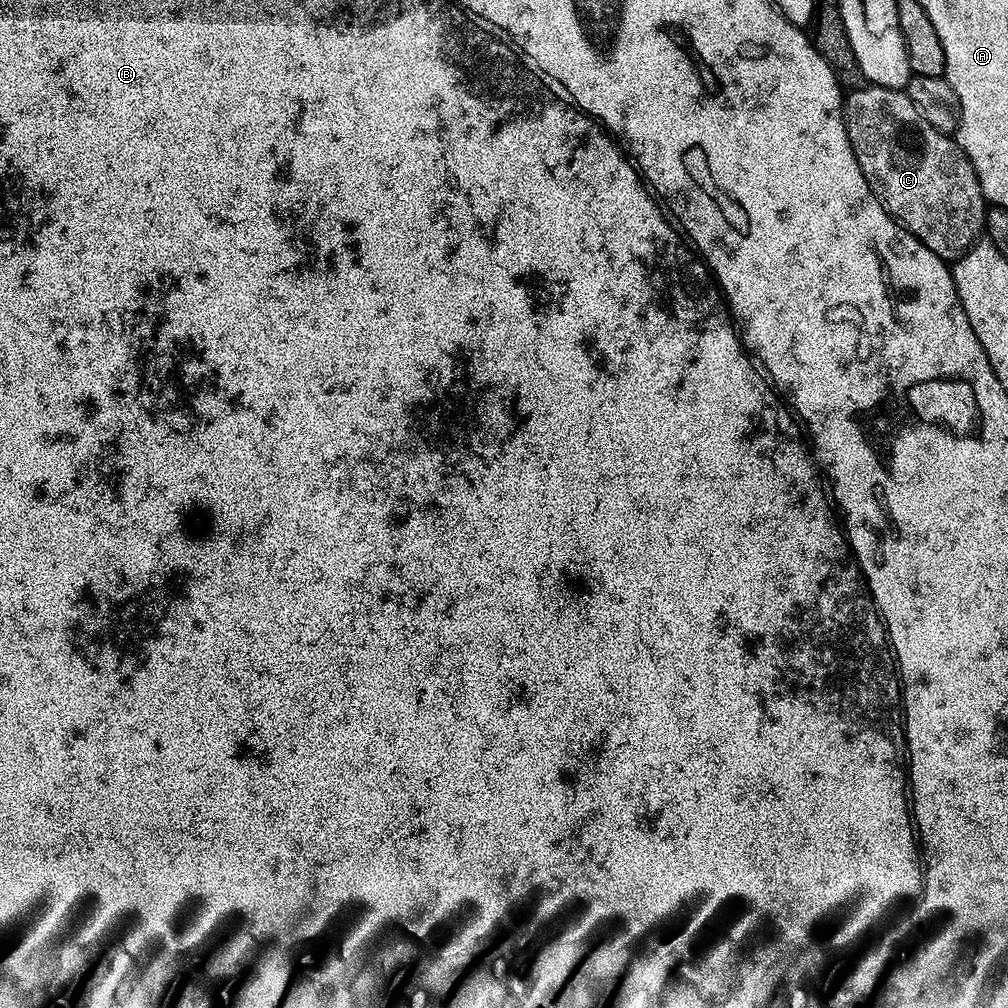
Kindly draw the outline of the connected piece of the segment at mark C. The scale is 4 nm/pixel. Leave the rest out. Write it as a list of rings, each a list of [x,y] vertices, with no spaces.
[[[865,86],[849,91],[846,96],[846,123],[848,126],[848,140],[852,143],[852,149],[856,155],[858,166],[862,170],[862,174],[867,178],[868,184],[872,187],[872,191],[880,197],[883,205],[887,208],[888,213],[893,216],[900,224],[904,225],[910,234],[914,234],[931,252],[938,254],[940,259],[945,262],[953,262],[961,259],[973,247],[972,244],[976,239],[981,239],[984,232],[984,213],[986,211],[986,201],[984,192],[980,188],[980,183],[976,177],[974,166],[968,161],[964,151],[960,145],[956,143],[951,135],[939,132],[937,128],[932,128],[930,122],[926,122],[926,118],[918,110],[918,106],[914,106],[914,102],[908,97],[907,91],[898,88],[878,88],[875,86]]]

